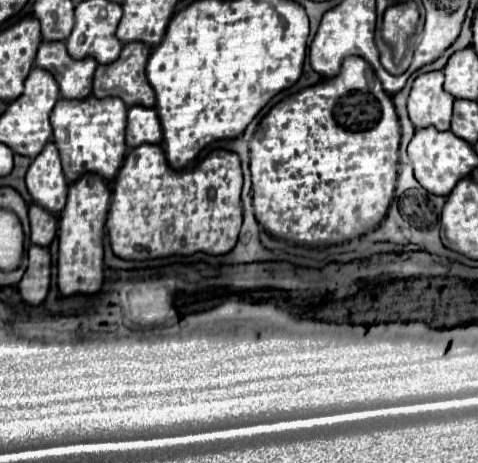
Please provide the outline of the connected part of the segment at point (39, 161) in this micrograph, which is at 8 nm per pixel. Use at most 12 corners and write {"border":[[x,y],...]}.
{"border":[[49,141],[27,171],[37,205],[59,213],[67,179],[59,151]]}

